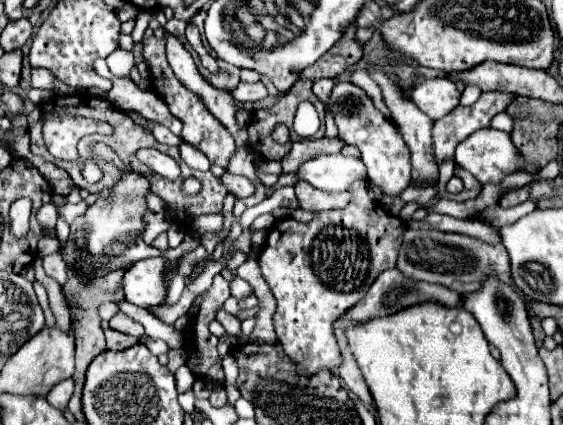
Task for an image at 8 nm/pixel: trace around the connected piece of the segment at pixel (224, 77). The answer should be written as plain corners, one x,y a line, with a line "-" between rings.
190,48
190,52
192,52
192,56
196,58
196,64
198,64
200,74
202,74
214,88
218,88
218,90
226,90
226,92
236,90
236,86
240,84
240,68
222,62
222,64
220,64
220,72
218,72
218,74
210,74
210,72
200,64
200,60
198,60
198,56
196,56
196,52
194,52
192,48

